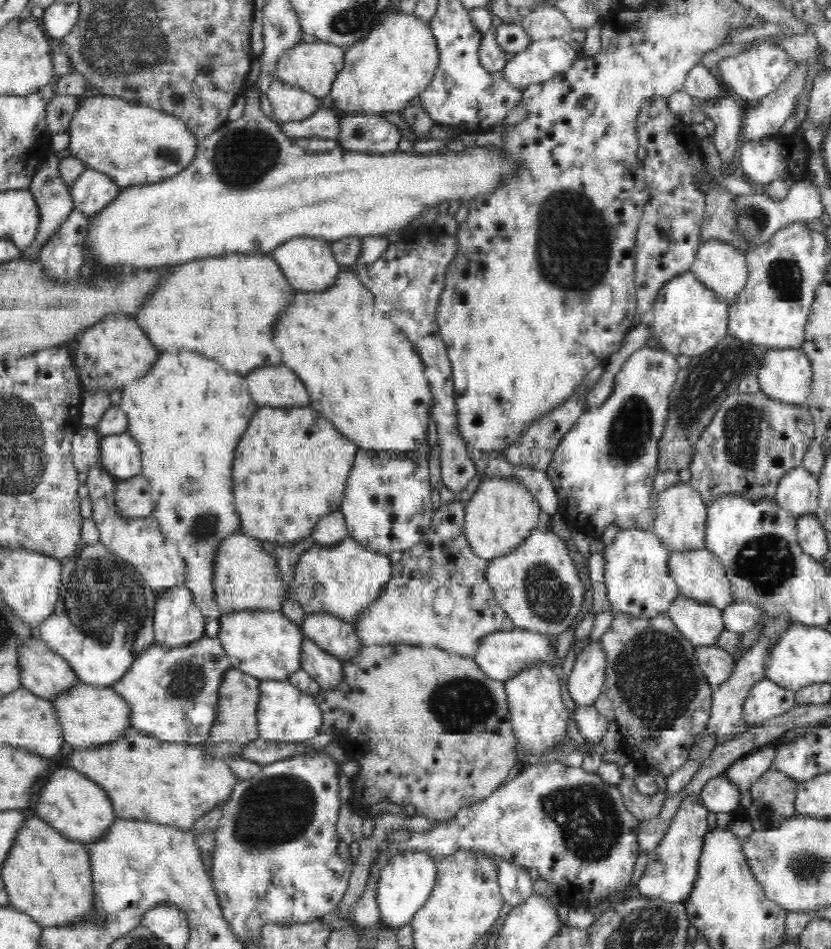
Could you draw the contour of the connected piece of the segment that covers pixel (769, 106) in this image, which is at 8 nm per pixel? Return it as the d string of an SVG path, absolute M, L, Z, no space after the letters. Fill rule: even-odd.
M798 64L790 76L767 97L752 104L744 114L740 142L754 142L778 133L790 118L797 105L797 98L806 84L807 66Z

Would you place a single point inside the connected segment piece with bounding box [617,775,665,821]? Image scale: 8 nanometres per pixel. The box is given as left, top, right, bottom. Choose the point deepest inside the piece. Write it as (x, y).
(644, 807)

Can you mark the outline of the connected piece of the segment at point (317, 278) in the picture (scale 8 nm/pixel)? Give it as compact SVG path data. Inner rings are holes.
M300 236L284 241L270 255L280 265L292 288L301 293L322 292L331 288L344 270L344 266L335 259L329 242L316 237Z

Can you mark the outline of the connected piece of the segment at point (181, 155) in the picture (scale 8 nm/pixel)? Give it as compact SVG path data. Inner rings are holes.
M88 93L79 101L69 129L68 154L107 174L122 188L149 185L176 176L196 156L196 138L182 120L155 107L110 95Z

